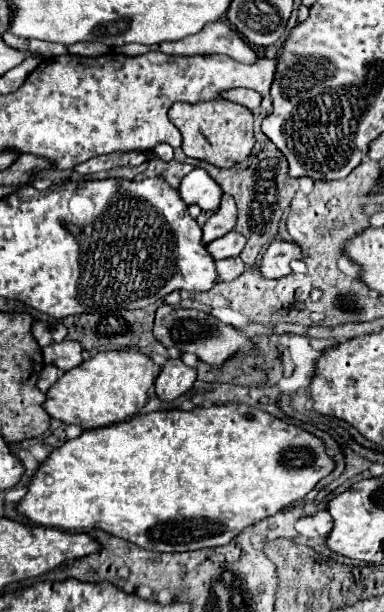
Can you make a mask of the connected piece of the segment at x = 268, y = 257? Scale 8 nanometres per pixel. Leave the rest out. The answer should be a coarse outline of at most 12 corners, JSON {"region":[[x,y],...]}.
{"region":[[274,240],[262,256],[266,278],[290,274],[302,260],[298,244]]}

